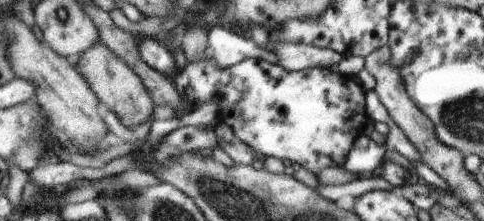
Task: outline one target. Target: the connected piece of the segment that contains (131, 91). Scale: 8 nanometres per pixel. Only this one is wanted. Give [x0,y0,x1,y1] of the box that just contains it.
[74,41,155,127]

